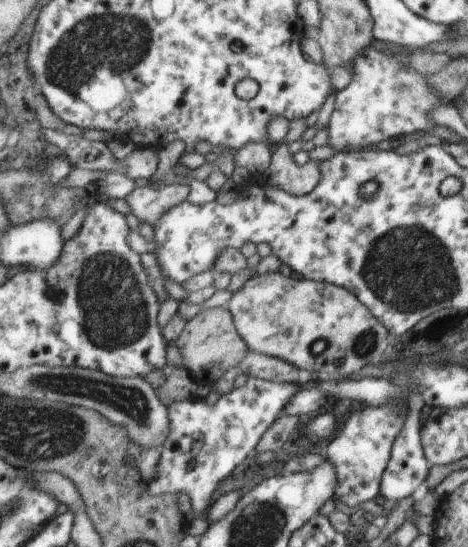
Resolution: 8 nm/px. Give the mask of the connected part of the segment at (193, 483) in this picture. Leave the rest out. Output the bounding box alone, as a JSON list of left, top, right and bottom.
[147,376,300,518]

